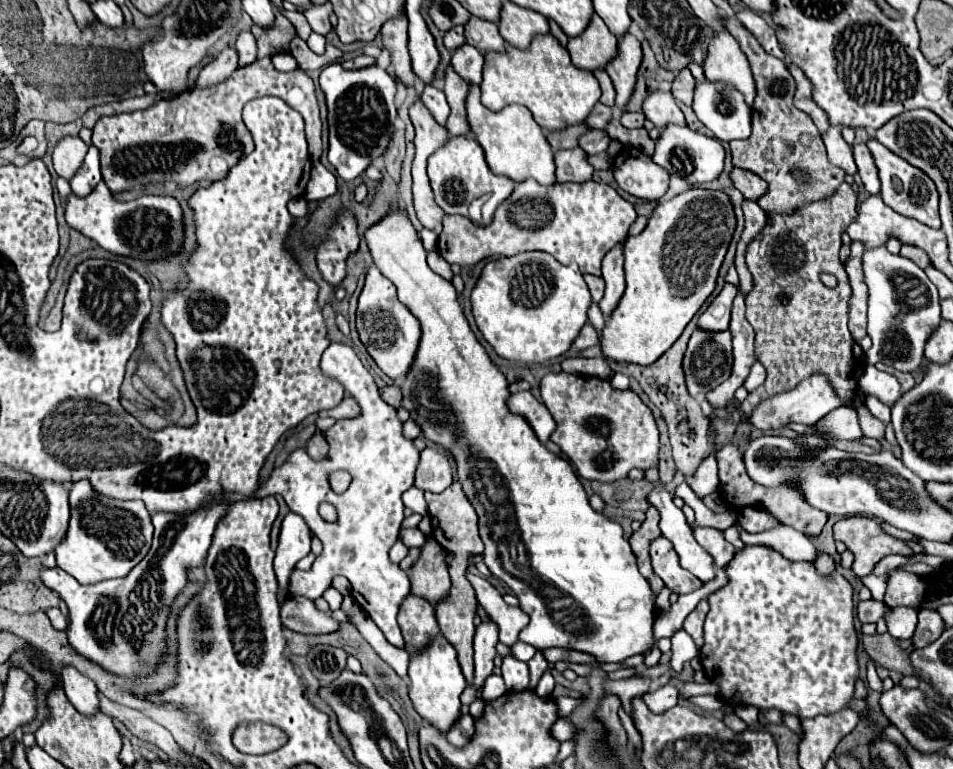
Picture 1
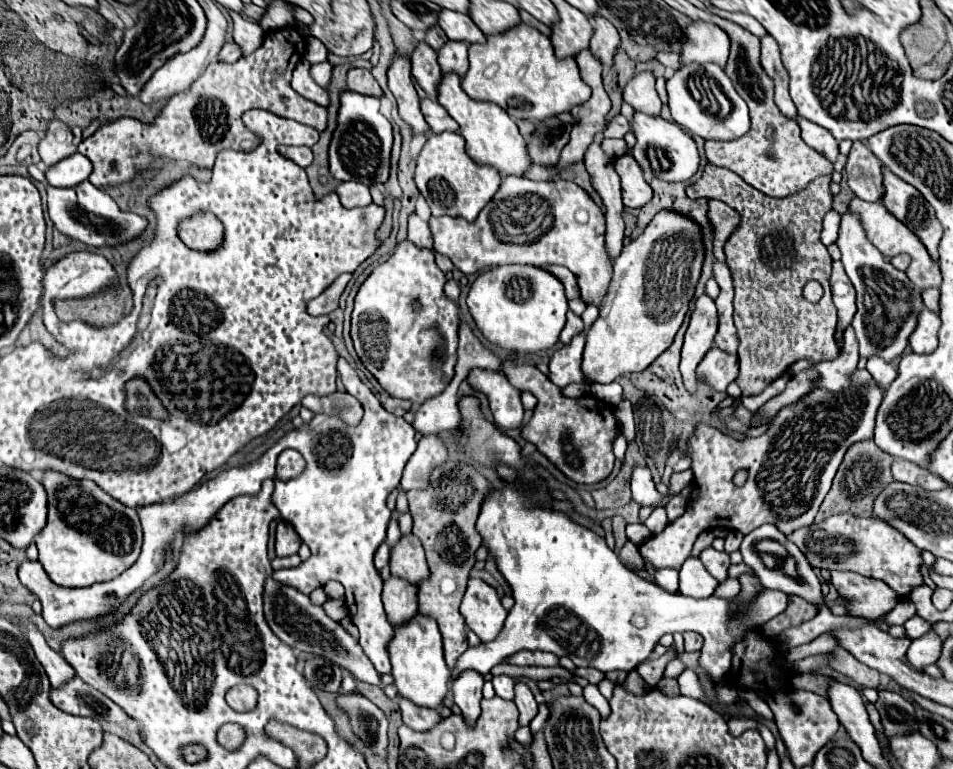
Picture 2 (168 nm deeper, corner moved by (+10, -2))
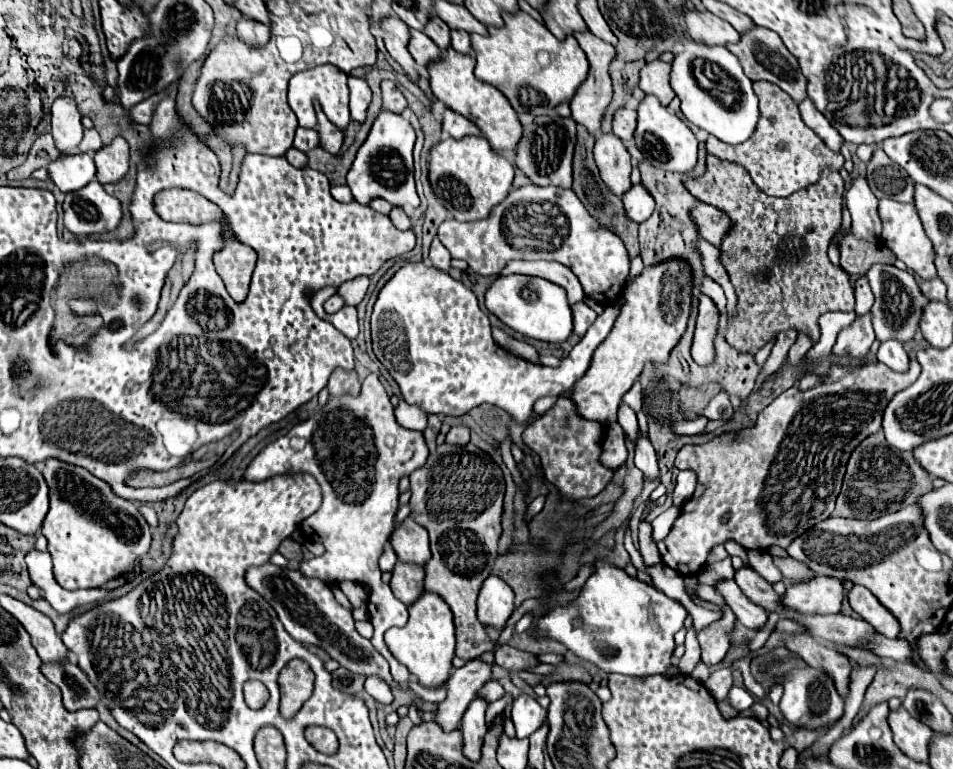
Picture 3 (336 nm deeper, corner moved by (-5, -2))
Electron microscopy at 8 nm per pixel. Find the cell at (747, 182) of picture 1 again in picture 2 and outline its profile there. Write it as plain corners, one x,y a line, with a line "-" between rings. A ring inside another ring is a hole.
709,163
703,177
687,187
691,199
721,199
741,213
741,225
725,243
725,255
735,279
733,317
739,335
737,355
741,361
735,383
741,387
743,395
759,395
799,359
821,363
839,355
835,341
837,309
829,289
833,259
819,237
823,217
833,205
829,185
831,175
823,175
795,195
773,199
753,189
729,169
-
809,279
819,281
825,289
819,303
809,303
801,293

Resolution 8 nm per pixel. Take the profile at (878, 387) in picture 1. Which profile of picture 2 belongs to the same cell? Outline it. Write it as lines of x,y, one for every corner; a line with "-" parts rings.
871,357
867,361
867,371
873,375
873,383
881,385
881,389
887,389
897,377
895,367
891,363
885,363
881,357

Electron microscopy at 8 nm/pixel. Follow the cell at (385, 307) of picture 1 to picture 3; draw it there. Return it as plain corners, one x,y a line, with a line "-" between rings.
406,263
396,271
396,275
382,287
374,311
372,311
372,345
378,361
388,369
388,373
398,383
402,397
406,403
420,405
426,413
434,415
452,415
460,417
466,415
470,409
490,403
496,405
512,415
514,421
524,423
530,419
532,405
538,397
544,395
562,395
564,391
572,388
572,385
586,373
592,353
596,347
606,339
614,325
614,309
612,305
606,305
604,313
596,319
596,323
588,329
588,333
582,337
582,341
572,349
568,357
562,359
558,367
544,367
536,363
528,363
514,353
508,353
506,349
500,349
492,341
490,335
490,321
480,311
476,295
460,281
450,277
448,273
426,267
424,263

